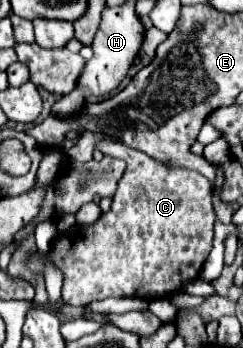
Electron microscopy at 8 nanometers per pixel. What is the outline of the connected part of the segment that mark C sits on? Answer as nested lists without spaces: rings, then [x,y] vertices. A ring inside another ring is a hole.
[[[99,142],[97,148],[103,152],[103,154],[109,154],[109,156],[121,156],[125,162],[127,162],[127,172],[125,176],[121,178],[119,182],[119,188],[117,188],[117,194],[113,196],[113,206],[111,206],[111,212],[103,214],[95,224],[91,226],[75,226],[71,228],[69,232],[61,232],[57,236],[57,240],[53,242],[51,246],[51,260],[63,270],[65,274],[65,282],[63,282],[63,300],[71,306],[87,306],[95,300],[105,300],[105,298],[143,298],[143,300],[159,300],[163,296],[169,296],[173,292],[179,292],[183,288],[185,282],[191,282],[199,276],[209,252],[211,252],[211,246],[213,246],[213,222],[215,222],[215,210],[213,210],[213,190],[211,190],[211,182],[201,176],[197,170],[187,170],[187,168],[179,168],[179,166],[169,166],[169,164],[163,164],[151,156],[147,156],[145,152],[139,152],[135,148],[129,148],[125,144],[113,144],[113,142]]]

